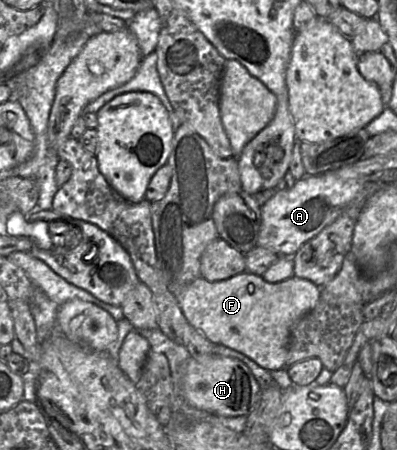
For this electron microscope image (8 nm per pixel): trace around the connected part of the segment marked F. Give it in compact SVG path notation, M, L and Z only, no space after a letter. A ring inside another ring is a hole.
M245 271L217 282L209 282L199 277L173 294L188 323L213 344L221 344L239 351L267 370L279 370L286 369L292 327L321 301L320 291L321 288L312 282L294 276L278 283L268 283L261 276Z

